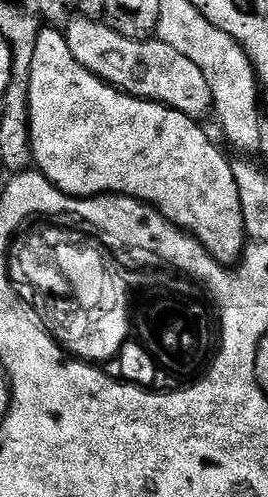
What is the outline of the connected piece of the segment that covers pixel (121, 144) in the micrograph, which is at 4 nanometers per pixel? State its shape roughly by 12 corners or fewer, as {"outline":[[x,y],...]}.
{"outline":[[43,28],[36,169],[70,198],[156,207],[232,262],[231,162],[181,110],[125,94]]}

